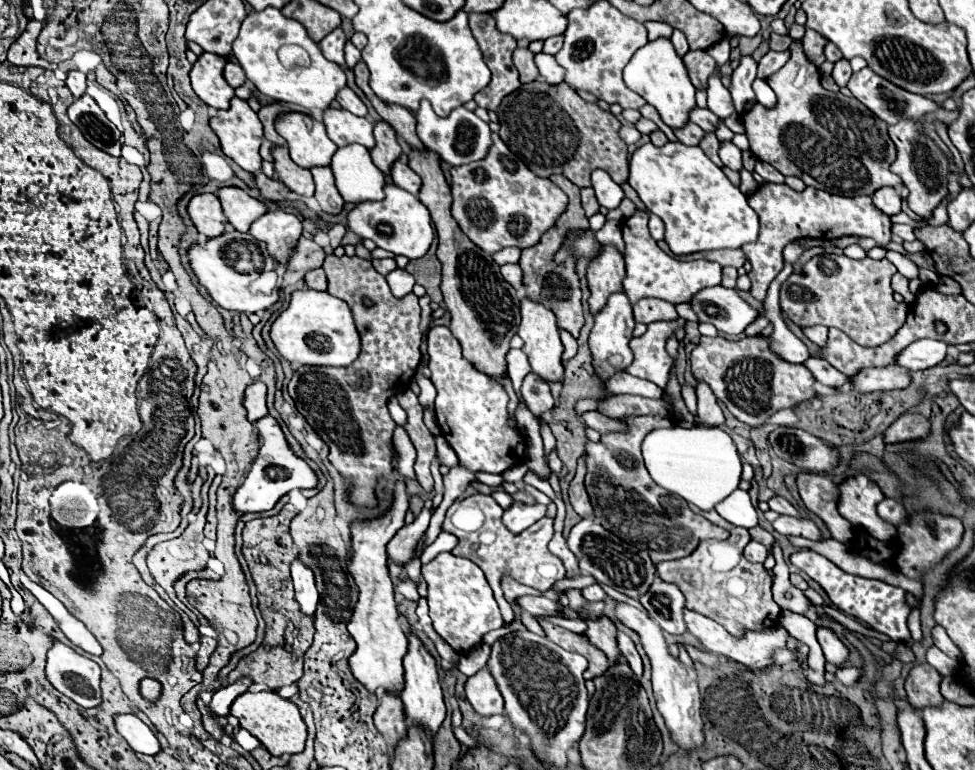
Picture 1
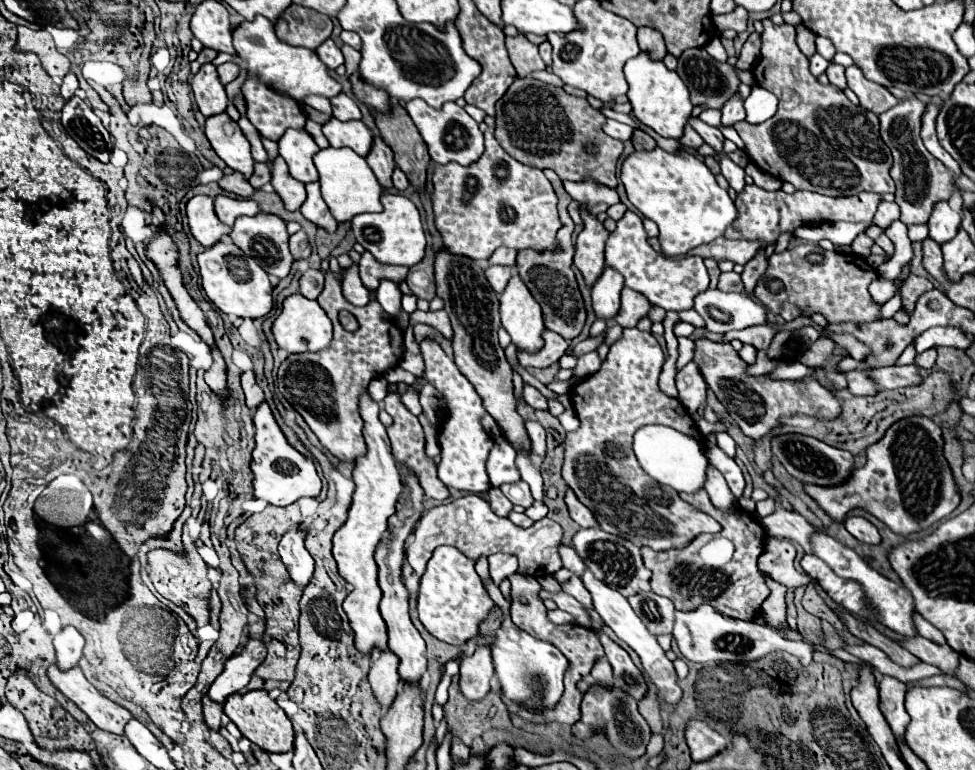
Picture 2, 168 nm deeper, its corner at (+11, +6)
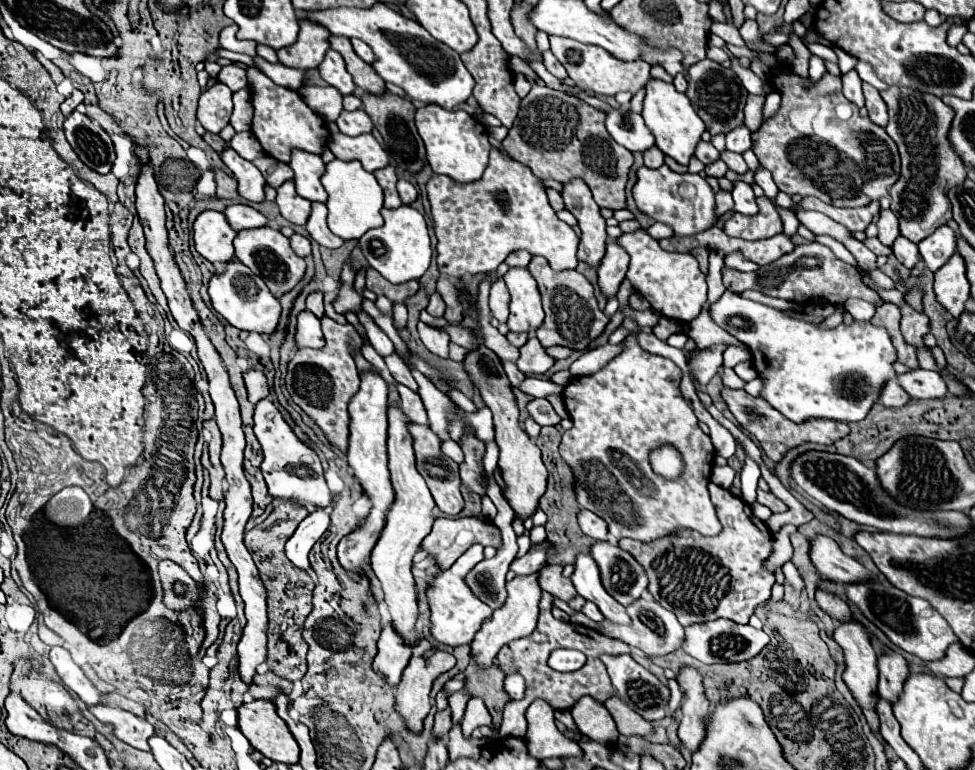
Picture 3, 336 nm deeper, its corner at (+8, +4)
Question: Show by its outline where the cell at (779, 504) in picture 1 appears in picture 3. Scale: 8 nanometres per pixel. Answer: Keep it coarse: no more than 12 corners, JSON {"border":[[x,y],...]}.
{"border":[[829,537],[811,541],[811,561],[835,583],[873,575]]}

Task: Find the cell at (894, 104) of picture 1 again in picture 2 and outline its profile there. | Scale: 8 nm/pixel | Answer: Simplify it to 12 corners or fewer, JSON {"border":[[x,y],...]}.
{"border":[[852,65],[846,69],[848,87],[860,105],[880,115],[898,99],[880,83],[862,75]]}

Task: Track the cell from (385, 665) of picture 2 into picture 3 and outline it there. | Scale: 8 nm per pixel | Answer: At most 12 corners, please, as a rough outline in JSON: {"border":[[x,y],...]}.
{"border":[[391,623],[383,627],[375,673],[395,687],[411,659],[411,645]]}

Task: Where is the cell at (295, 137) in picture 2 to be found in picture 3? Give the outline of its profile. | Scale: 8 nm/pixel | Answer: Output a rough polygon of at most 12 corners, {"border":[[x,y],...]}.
{"border":[[295,151],[297,193],[311,203],[325,203],[321,185],[325,163],[319,155]]}

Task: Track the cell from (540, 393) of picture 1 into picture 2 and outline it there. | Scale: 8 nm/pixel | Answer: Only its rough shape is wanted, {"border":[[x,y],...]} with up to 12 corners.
{"border":[[524,385],[524,401],[532,409],[548,409],[546,397],[532,385]]}

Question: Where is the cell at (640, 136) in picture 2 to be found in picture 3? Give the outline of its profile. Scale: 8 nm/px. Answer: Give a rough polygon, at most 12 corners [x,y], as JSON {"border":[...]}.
{"border":[[657,147],[643,153],[645,167],[659,169],[665,155]]}

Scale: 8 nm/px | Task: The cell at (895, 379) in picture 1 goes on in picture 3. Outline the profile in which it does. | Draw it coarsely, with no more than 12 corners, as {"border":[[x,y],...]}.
{"border":[[915,369],[899,375],[913,399],[949,397],[939,373]]}

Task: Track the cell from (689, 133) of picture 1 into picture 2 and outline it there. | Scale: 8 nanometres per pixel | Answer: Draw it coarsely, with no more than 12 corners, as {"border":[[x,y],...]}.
{"border":[[690,125],[684,127],[680,143],[684,147],[698,147],[704,143]]}

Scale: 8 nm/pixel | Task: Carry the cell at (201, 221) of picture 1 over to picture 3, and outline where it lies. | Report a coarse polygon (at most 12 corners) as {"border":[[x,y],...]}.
{"border":[[203,211],[193,225],[195,249],[211,263],[235,259],[225,215]]}

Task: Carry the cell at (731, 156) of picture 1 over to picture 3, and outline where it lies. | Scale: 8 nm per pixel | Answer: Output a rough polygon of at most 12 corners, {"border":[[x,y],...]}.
{"border":[[737,181],[733,211],[755,215],[759,211],[753,189]]}

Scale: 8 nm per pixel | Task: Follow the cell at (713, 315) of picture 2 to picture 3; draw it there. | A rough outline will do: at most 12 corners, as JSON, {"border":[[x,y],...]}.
{"border":[[731,291],[711,305],[795,423],[861,421],[897,375],[871,321],[825,329]]}

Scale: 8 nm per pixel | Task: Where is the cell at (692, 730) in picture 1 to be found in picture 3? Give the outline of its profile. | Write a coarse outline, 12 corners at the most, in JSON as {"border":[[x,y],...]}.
{"border":[[577,555],[571,581],[605,619],[627,625],[625,607],[601,585],[591,555]]}

